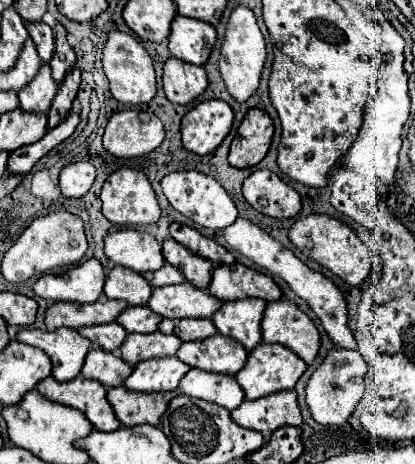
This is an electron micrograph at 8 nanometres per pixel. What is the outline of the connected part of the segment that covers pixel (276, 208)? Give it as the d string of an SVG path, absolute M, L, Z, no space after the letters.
M254 170L242 186L246 202L270 218L294 218L302 204L298 192L270 170Z

